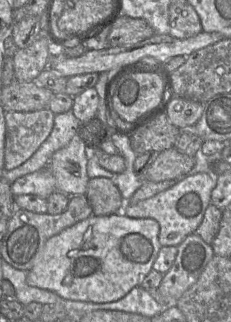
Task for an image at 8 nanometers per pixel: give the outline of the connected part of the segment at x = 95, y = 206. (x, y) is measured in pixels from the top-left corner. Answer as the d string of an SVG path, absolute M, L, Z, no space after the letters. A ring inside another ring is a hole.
M108 178L89 179L85 194L95 216L110 216L122 211L126 201L118 187Z

